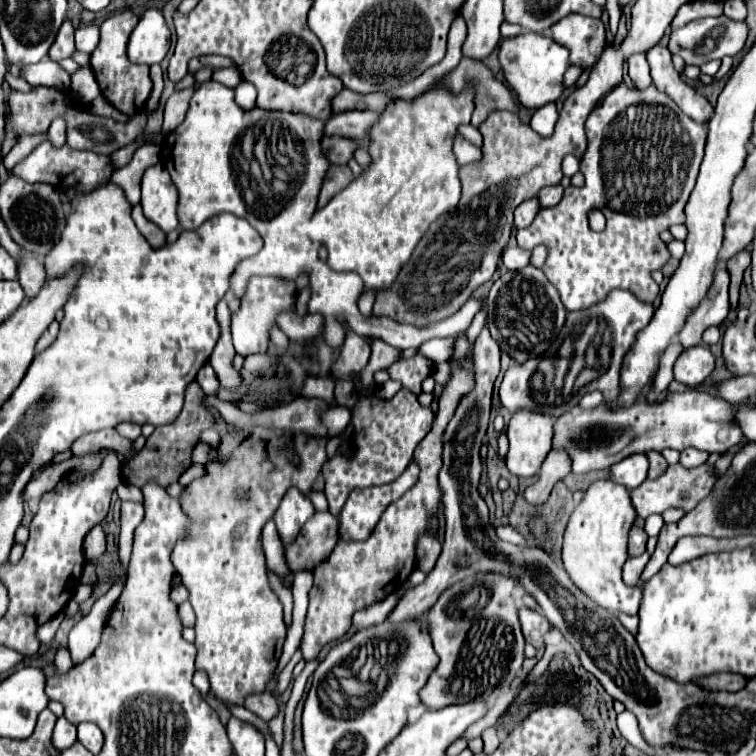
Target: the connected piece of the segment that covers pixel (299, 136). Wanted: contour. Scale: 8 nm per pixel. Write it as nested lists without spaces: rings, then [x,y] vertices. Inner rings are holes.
[[[206,81],[202,85],[198,85],[198,89],[194,91],[192,99],[190,99],[190,107],[186,113],[186,119],[182,125],[178,125],[172,133],[168,133],[164,137],[162,143],[162,165],[168,169],[176,189],[178,189],[178,219],[180,219],[180,229],[198,229],[208,217],[214,217],[218,213],[234,213],[240,215],[246,221],[254,221],[254,229],[262,235],[264,239],[264,249],[242,261],[236,269],[236,273],[232,275],[230,281],[230,291],[240,297],[240,293],[244,293],[246,283],[252,275],[276,275],[276,277],[284,277],[284,279],[296,279],[302,271],[310,273],[310,287],[312,287],[312,297],[308,303],[308,311],[310,313],[320,313],[324,315],[326,323],[334,325],[336,323],[336,315],[344,315],[346,321],[350,323],[350,327],[358,333],[358,335],[368,335],[374,339],[380,339],[396,349],[416,349],[418,345],[422,345],[424,341],[432,339],[432,337],[452,337],[456,333],[462,333],[470,327],[474,315],[482,309],[482,301],[478,297],[470,297],[466,301],[466,305],[460,309],[460,313],[430,325],[428,329],[416,329],[412,325],[400,325],[396,321],[392,321],[390,317],[376,319],[376,317],[362,317],[358,311],[356,301],[360,299],[360,295],[364,293],[364,281],[354,273],[354,271],[334,271],[330,269],[322,259],[318,256],[318,249],[310,239],[302,235],[299,230],[304,221],[310,221],[312,215],[316,211],[316,203],[318,203],[318,195],[320,195],[320,187],[322,181],[326,177],[326,171],[330,167],[330,161],[324,157],[320,141],[324,137],[324,121],[318,121],[316,117],[310,115],[302,115],[302,113],[286,113],[286,111],[266,111],[266,109],[242,109],[236,105],[234,101],[234,89],[224,87],[218,81]],[[256,127],[256,139],[276,139],[272,141],[268,155],[274,161],[272,163],[272,173],[274,177],[270,181],[264,181],[264,185],[258,183],[256,177],[252,177],[252,169],[250,169],[250,161],[244,157],[242,153],[242,137],[244,133]]]

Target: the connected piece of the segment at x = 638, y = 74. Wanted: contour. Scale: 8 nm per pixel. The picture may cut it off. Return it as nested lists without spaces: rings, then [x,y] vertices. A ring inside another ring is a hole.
[[[644,53],[636,55],[636,57],[630,57],[630,61],[628,61],[628,75],[634,81],[636,89],[646,89],[646,87],[652,85],[650,67],[648,67],[648,61],[646,61]]]

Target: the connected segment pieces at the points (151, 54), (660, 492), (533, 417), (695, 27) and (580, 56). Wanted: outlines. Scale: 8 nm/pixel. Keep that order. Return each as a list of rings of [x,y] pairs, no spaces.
[[[148,9],[140,17],[128,41],[128,59],[132,63],[160,63],[170,49],[170,29],[158,9]]]
[[[680,463],[670,465],[668,471],[656,481],[646,479],[642,485],[632,489],[632,505],[642,519],[650,517],[652,513],[664,513],[670,507],[682,507],[684,511],[690,511],[692,507],[698,505],[700,499],[704,499],[710,493],[714,481],[716,481],[716,475],[714,475],[714,467],[710,465],[700,465],[694,469],[684,469]]]
[[[518,409],[512,413],[506,435],[510,441],[508,469],[526,479],[538,473],[552,447],[552,417],[530,409]]]
[[[726,15],[704,17],[704,19],[696,19],[696,21],[684,25],[676,33],[672,33],[668,49],[670,49],[670,53],[682,55],[684,63],[688,63],[688,65],[702,65],[706,61],[722,59],[726,55],[734,57],[736,53],[740,53],[744,49],[746,39],[748,39],[746,21],[734,21],[734,19],[728,19]]]
[[[570,13],[552,25],[552,39],[570,51],[570,65],[590,69],[604,51],[606,27],[600,19]]]

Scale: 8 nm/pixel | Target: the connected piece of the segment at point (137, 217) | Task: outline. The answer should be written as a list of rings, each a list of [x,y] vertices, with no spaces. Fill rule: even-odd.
[[[136,205],[132,209],[132,219],[136,223],[136,227],[140,229],[140,233],[146,237],[148,243],[152,243],[154,247],[162,247],[166,243],[166,235],[162,233],[162,229],[158,225],[154,225],[152,221],[148,221],[144,215],[142,215],[142,207]]]

